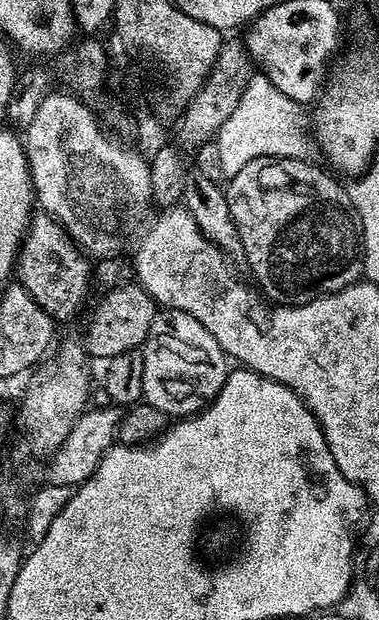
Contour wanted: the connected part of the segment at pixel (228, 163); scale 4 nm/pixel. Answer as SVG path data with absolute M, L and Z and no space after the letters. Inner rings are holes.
M261 75L251 76L250 82L244 87L244 95L240 95L240 103L236 103L236 109L220 127L216 140L220 147L220 167L221 176L229 179L236 175L236 171L241 171L245 165L252 163L252 159L261 157L296 157L299 159L309 158L310 145L312 149L312 121L311 118L302 111L303 106L299 102L288 99L272 79Z

